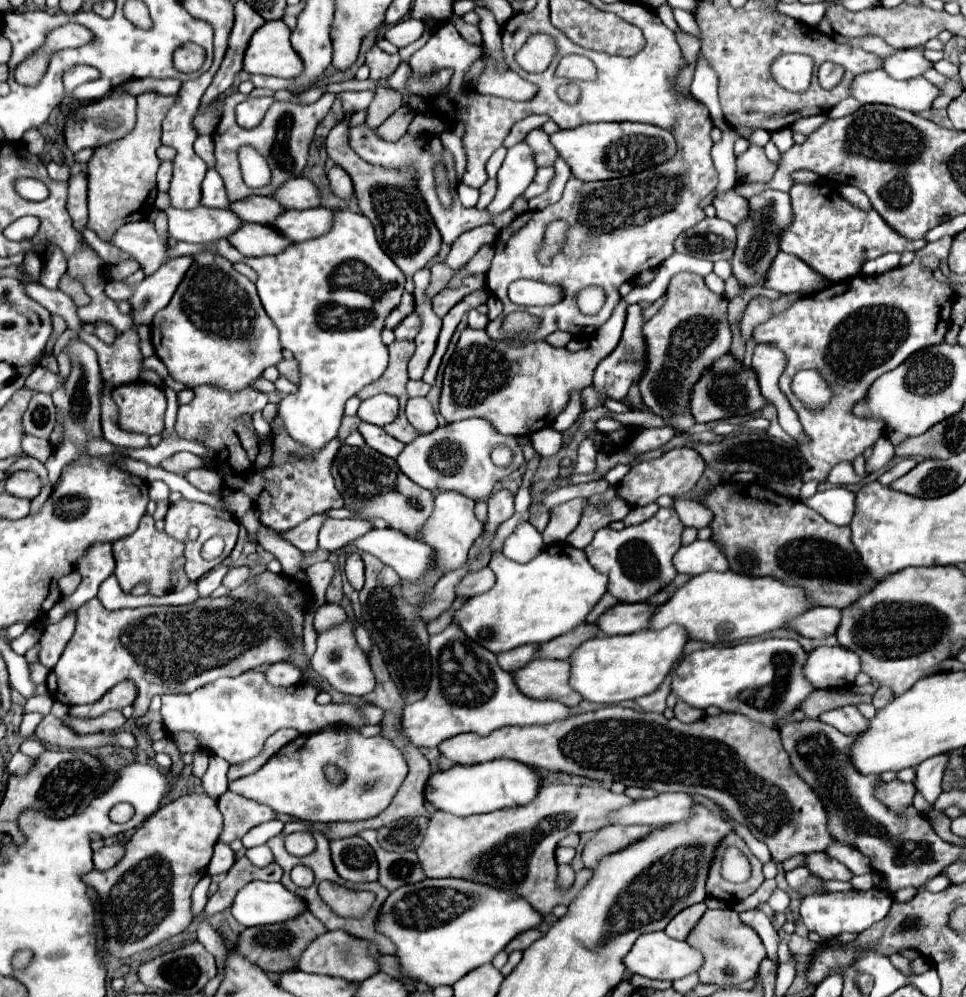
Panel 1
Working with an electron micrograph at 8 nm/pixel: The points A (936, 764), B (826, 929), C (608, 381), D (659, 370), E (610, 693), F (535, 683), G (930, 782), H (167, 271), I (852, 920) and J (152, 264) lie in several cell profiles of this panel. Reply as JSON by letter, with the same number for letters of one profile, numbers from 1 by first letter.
{"A":1,"B":2,"C":3,"D":4,"E":5,"F":6,"G":1,"H":7,"I":2,"J":8}

